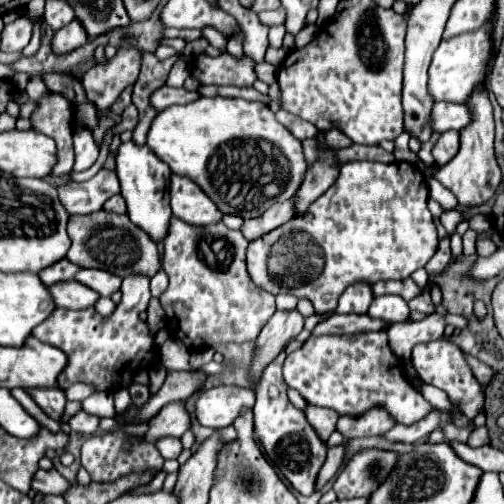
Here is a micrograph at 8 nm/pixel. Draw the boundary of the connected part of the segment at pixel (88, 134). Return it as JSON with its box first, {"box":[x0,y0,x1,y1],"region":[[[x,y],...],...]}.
{"box":[74,128,100,172],"region":[[[82,128],[78,134],[74,134],[74,152],[76,152],[74,172],[88,170],[88,168],[96,162],[100,150],[98,150],[98,146],[94,144],[92,130],[90,130],[90,128]]]}

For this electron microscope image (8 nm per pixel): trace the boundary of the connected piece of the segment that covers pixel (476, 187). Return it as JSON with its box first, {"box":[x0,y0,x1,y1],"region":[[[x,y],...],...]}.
{"box":[434,78,502,206],"region":[[[488,78],[484,86],[472,92],[466,104],[468,104],[472,122],[460,130],[460,150],[448,164],[436,170],[434,178],[458,198],[460,206],[476,206],[486,202],[502,180],[502,170],[494,156],[494,118],[492,118],[492,104],[488,98]]]}

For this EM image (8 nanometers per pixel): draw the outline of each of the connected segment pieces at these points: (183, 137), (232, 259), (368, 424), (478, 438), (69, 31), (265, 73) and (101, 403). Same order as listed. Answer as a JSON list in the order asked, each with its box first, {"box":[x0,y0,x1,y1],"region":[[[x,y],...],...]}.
[{"box":[146,98,306,218],"region":[[[204,98],[184,104],[184,106],[170,106],[156,114],[146,146],[170,166],[170,170],[178,176],[186,176],[196,182],[208,198],[218,206],[224,214],[234,214],[240,218],[254,218],[260,216],[270,204],[286,202],[294,196],[300,180],[304,178],[306,164],[302,156],[302,142],[296,140],[276,118],[274,112],[260,104],[248,102],[242,98]]]},{"box":[160,218,276,352],"region":[[[172,218],[170,232],[164,238],[164,260],[162,268],[170,278],[168,290],[160,296],[160,304],[166,312],[166,328],[192,352],[216,342],[246,342],[258,338],[262,326],[276,312],[274,296],[254,286],[246,272],[246,248],[248,240],[238,230],[228,230],[222,222],[208,228],[192,228],[182,220]]]},{"box":[336,406,394,438],"region":[[[372,406],[370,410],[358,416],[340,416],[336,428],[344,434],[344,438],[358,438],[358,436],[384,434],[392,426],[394,426],[394,418],[386,412],[386,408]]]},{"box":[468,426,488,446],"region":[[[476,426],[468,438],[470,446],[484,446],[488,444],[488,426]]]},{"box":[52,18,88,54],"region":[[[74,18],[68,26],[56,30],[54,40],[52,40],[52,48],[54,48],[54,52],[62,54],[62,52],[68,52],[72,48],[78,48],[78,46],[82,46],[86,42],[88,42],[88,32],[82,26],[82,22]]]},{"box":[256,64,276,84],"region":[[[256,64],[256,74],[266,84],[272,84],[276,80],[276,66],[272,66],[272,64]]]},{"box":[82,392,116,418],"region":[[[96,392],[96,394],[92,394],[90,398],[82,400],[82,408],[88,410],[90,414],[100,416],[100,418],[104,418],[104,416],[116,416],[114,400],[112,400],[110,392]]]}]

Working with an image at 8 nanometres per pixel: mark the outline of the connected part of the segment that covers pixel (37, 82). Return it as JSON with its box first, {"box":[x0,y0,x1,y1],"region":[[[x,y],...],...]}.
{"box":[26,78,48,100],"region":[[[30,78],[30,80],[28,80],[26,92],[30,94],[30,98],[32,98],[32,100],[36,100],[38,96],[42,96],[42,92],[44,92],[44,90],[48,90],[48,88],[44,86],[44,82],[42,82],[40,78]]]}

